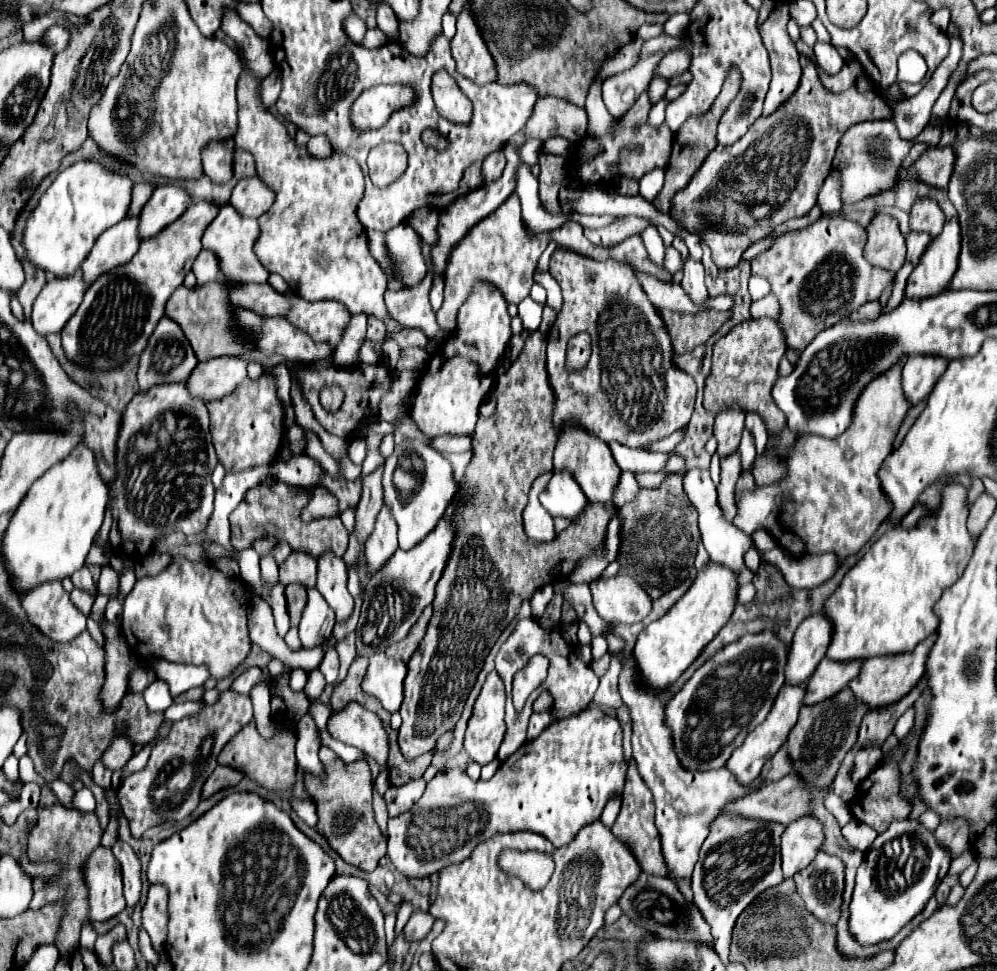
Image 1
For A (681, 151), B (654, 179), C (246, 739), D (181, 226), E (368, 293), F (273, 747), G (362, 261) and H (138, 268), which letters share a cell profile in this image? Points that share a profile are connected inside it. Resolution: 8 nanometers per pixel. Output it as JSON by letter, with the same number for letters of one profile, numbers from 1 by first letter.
{"A":1,"B":2,"C":3,"D":4,"E":5,"F":3,"G":5,"H":4}

